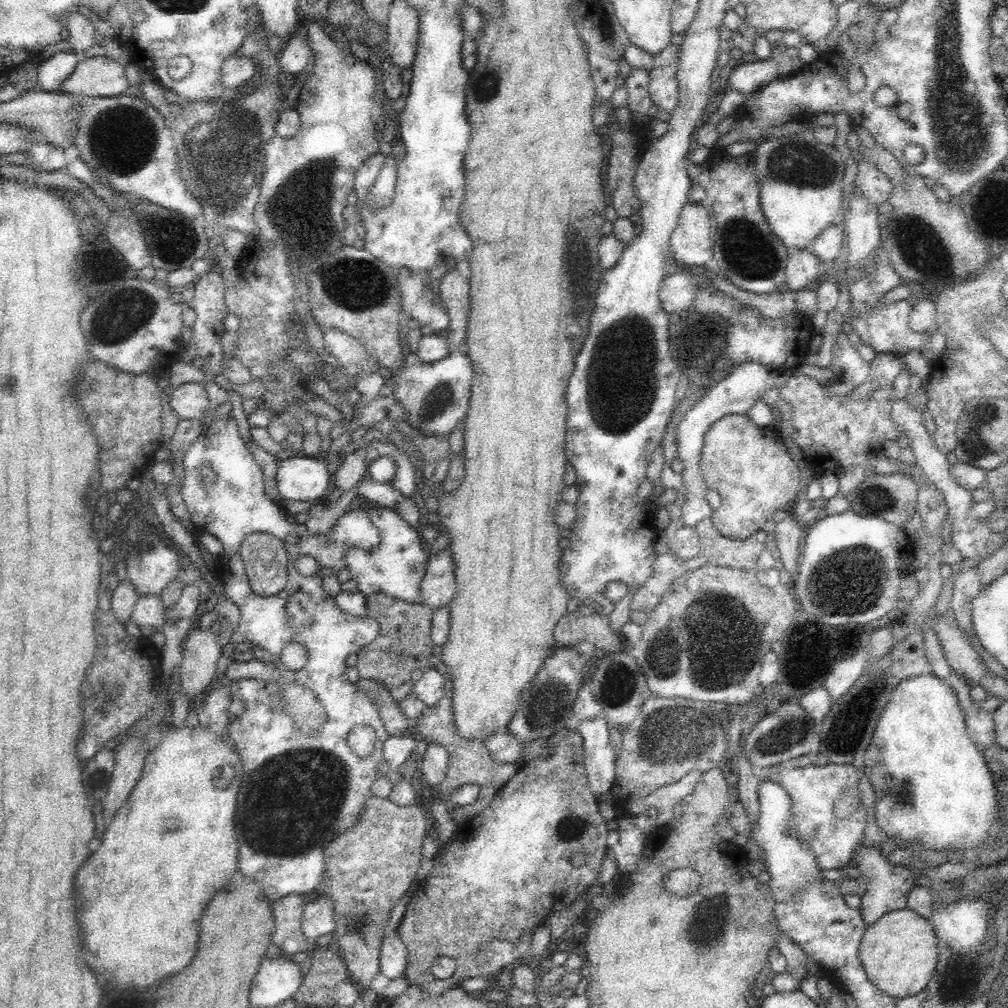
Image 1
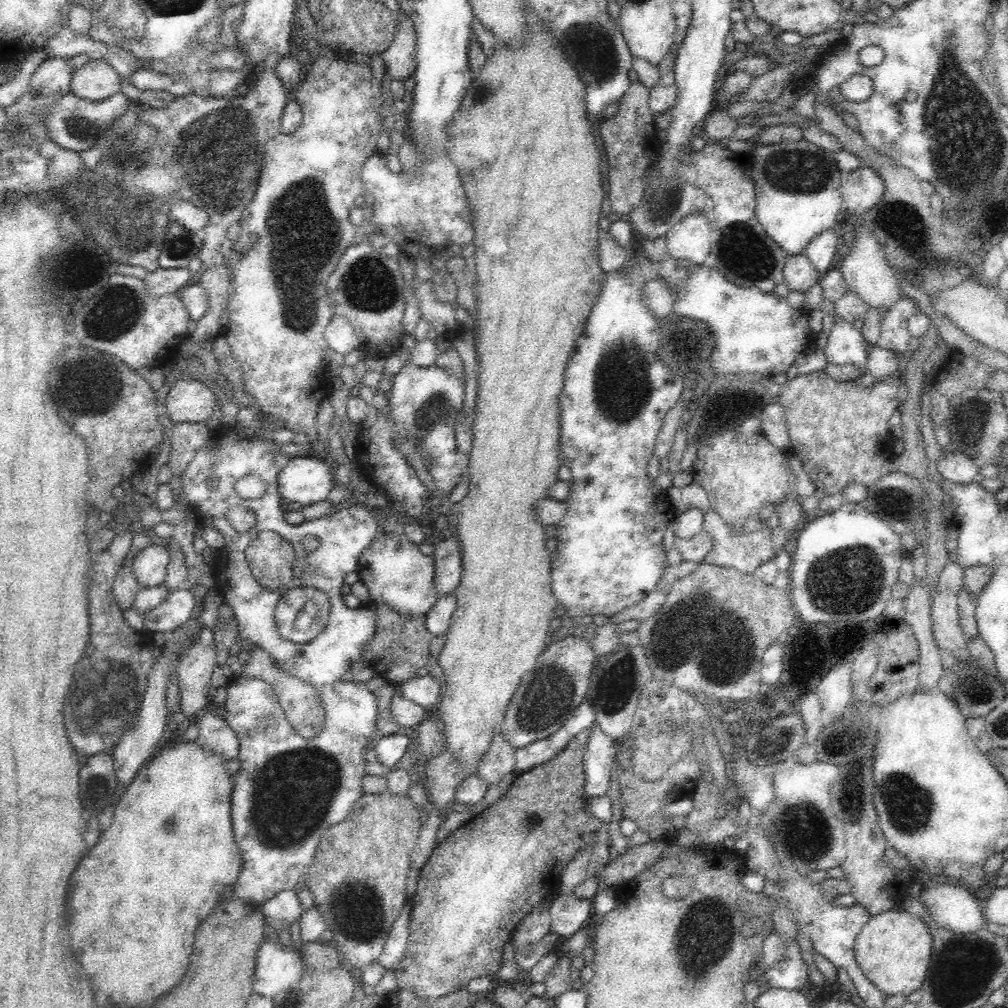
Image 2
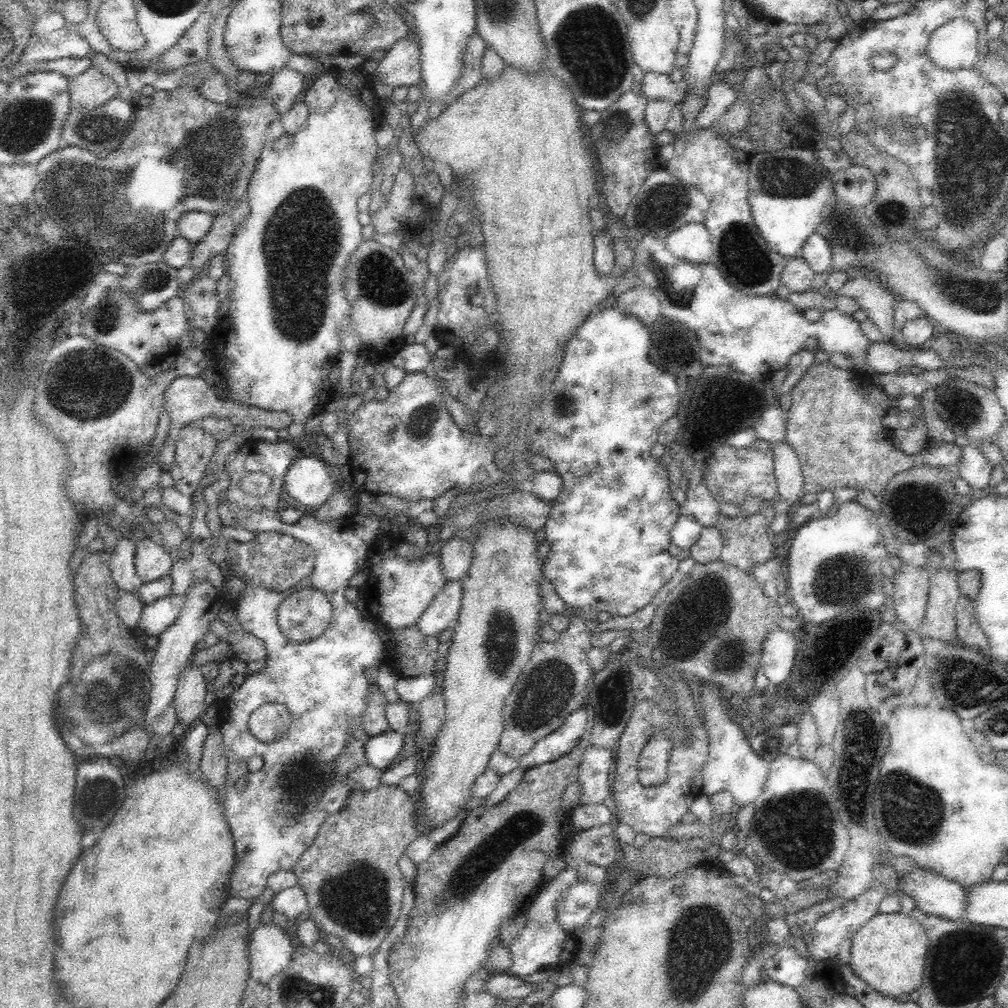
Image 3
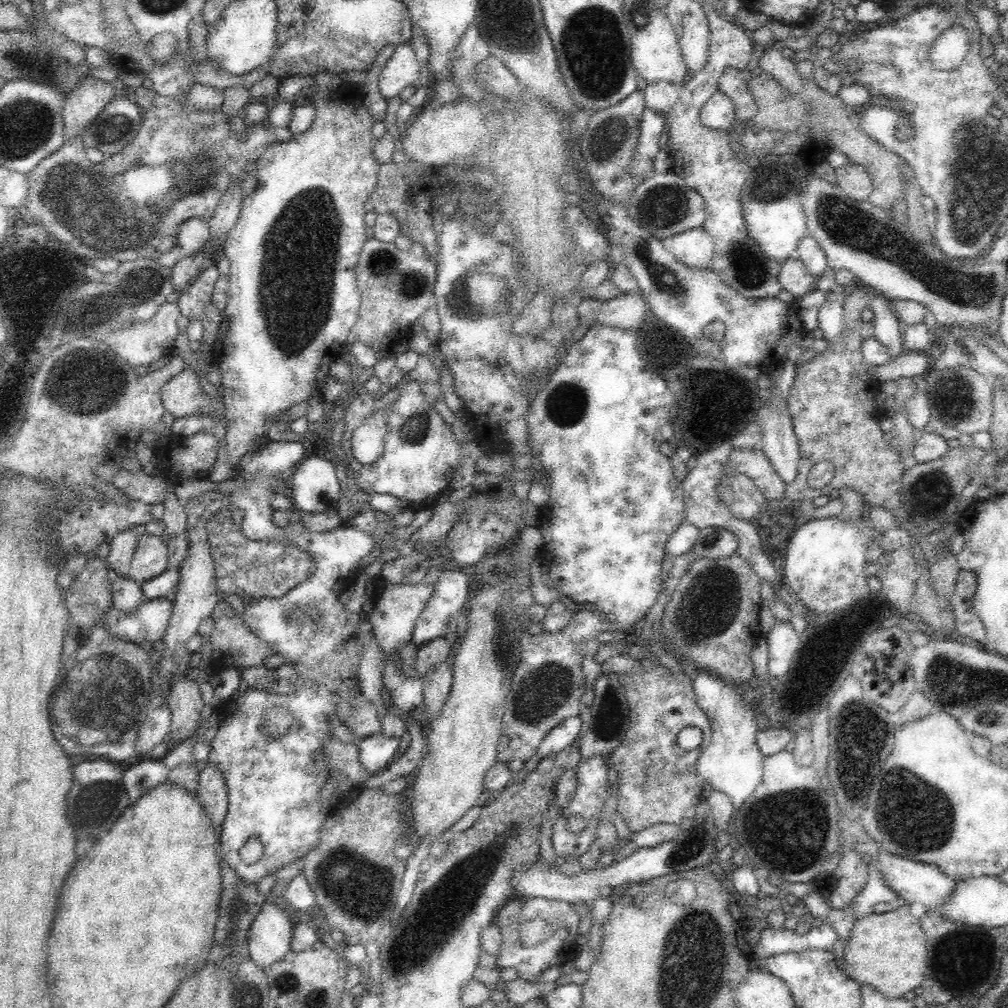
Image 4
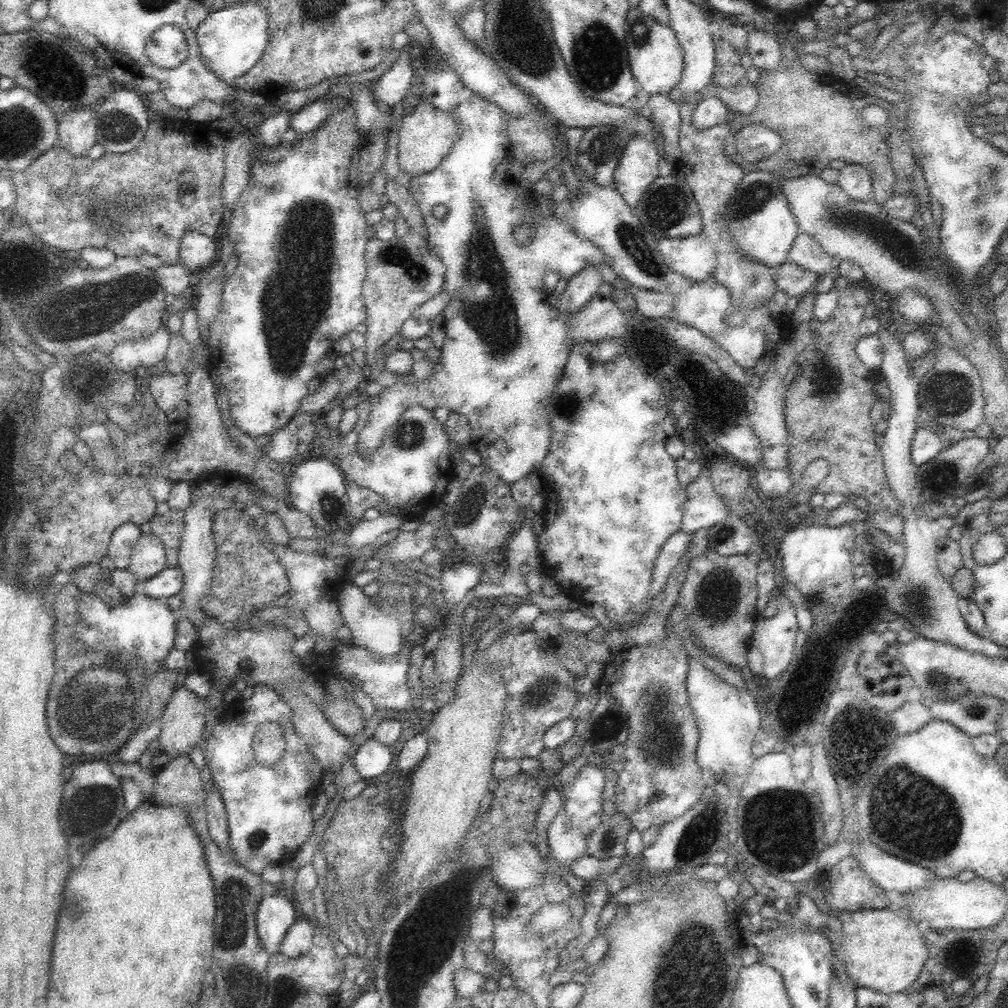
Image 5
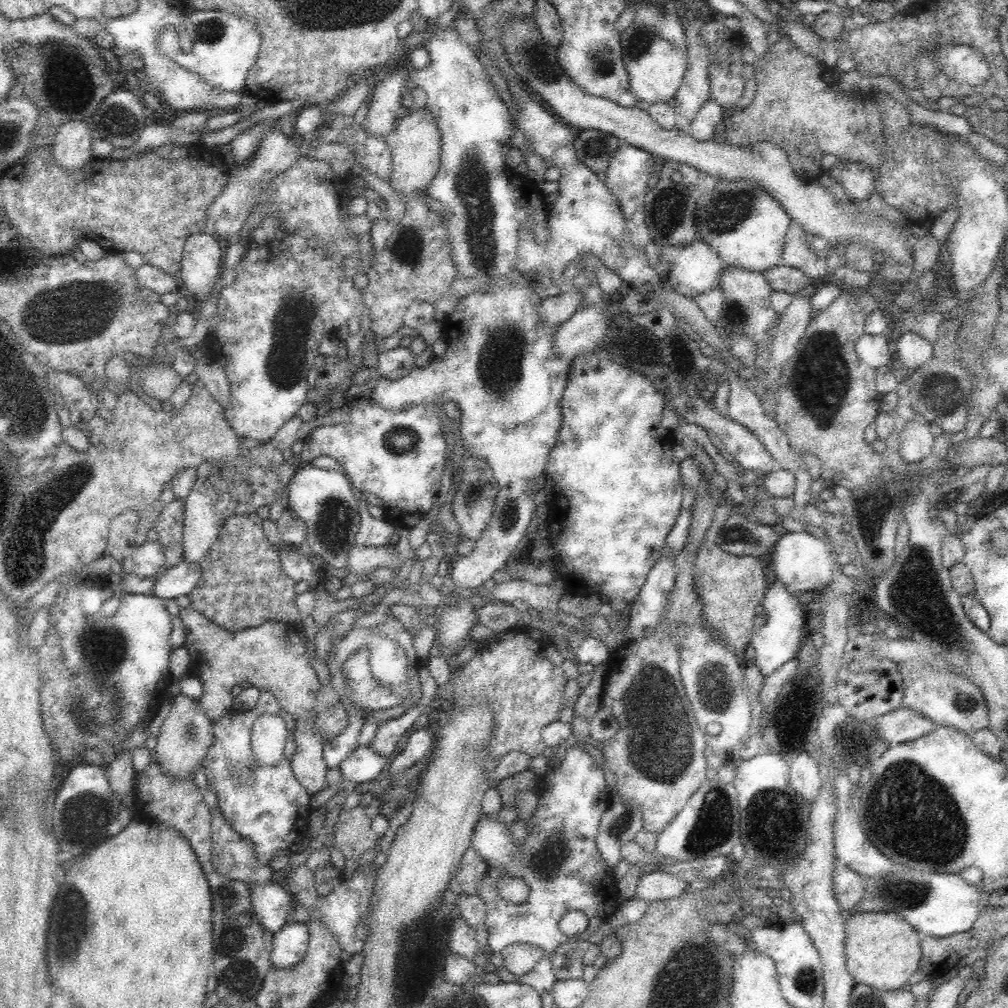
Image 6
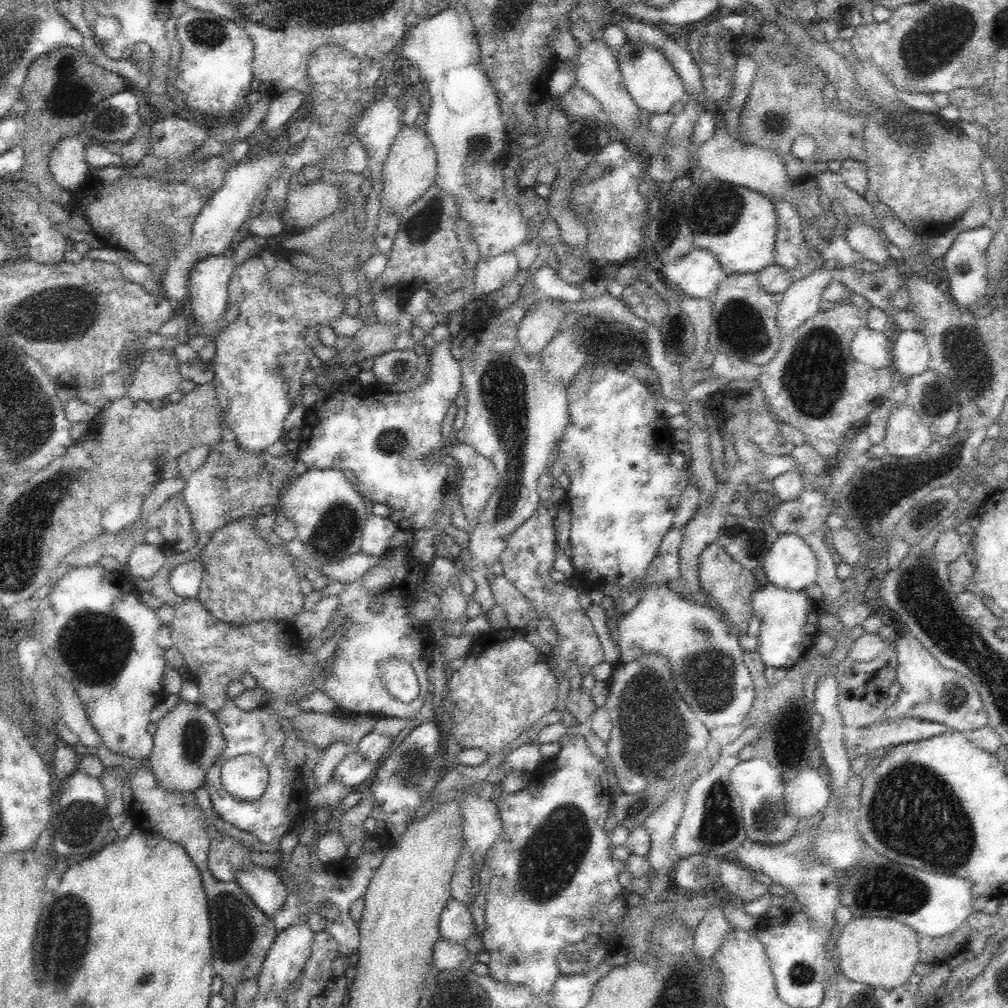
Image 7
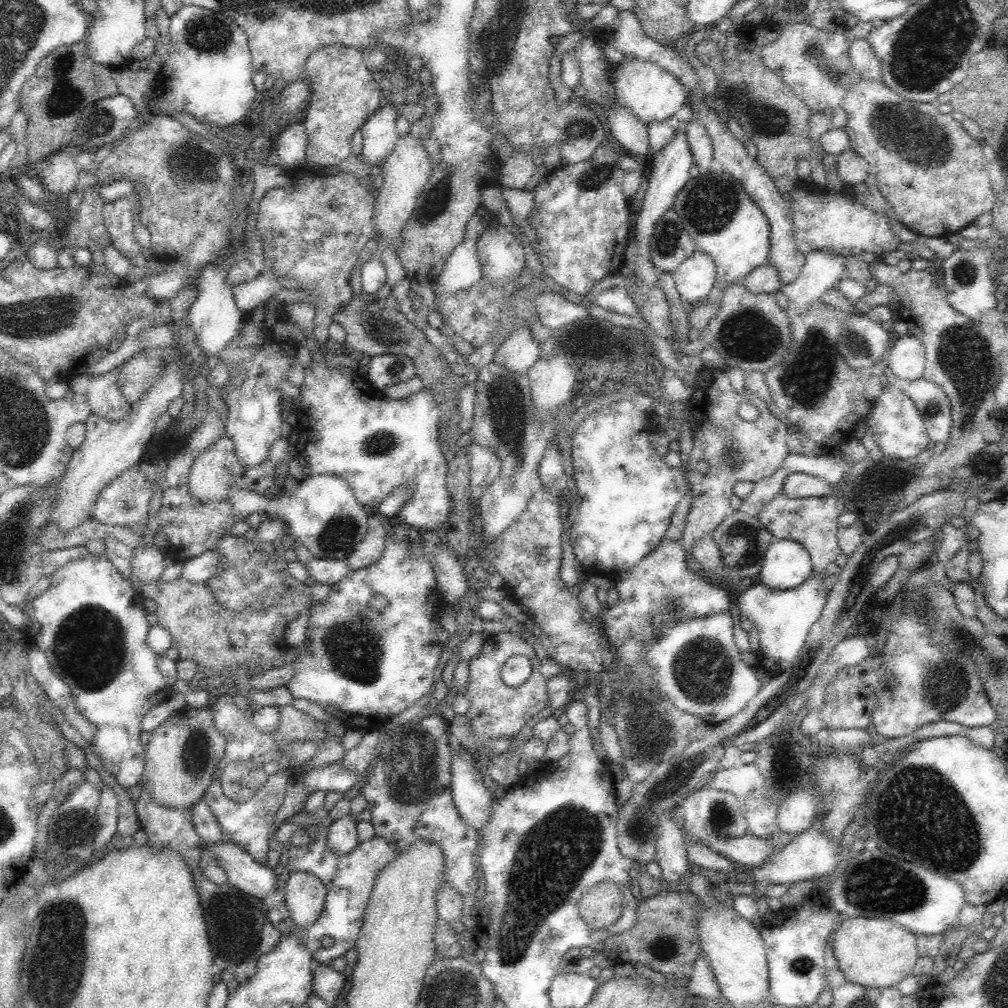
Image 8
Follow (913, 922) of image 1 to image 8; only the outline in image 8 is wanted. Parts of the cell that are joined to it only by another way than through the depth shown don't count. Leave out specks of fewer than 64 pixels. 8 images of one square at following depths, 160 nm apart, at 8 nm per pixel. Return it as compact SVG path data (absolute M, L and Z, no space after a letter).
M849 918L839 924L832 939L834 956L846 980L866 988L897 987L913 972L919 958L915 934L892 919Z

